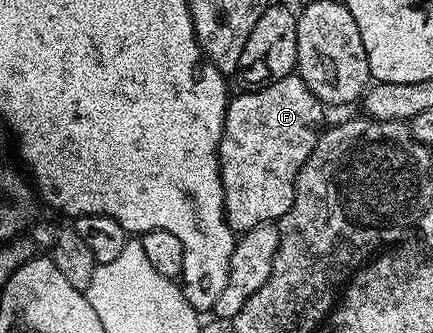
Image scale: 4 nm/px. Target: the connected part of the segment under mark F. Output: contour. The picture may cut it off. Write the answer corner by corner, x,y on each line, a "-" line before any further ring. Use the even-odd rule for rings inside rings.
292,75
272,85
243,91
240,97
232,96
227,103
223,137
219,141
219,163
223,179
223,210
232,230
246,231
258,225
278,222
279,218
293,207
295,180
313,147
319,141
319,134
325,128
323,102
305,87
303,80

